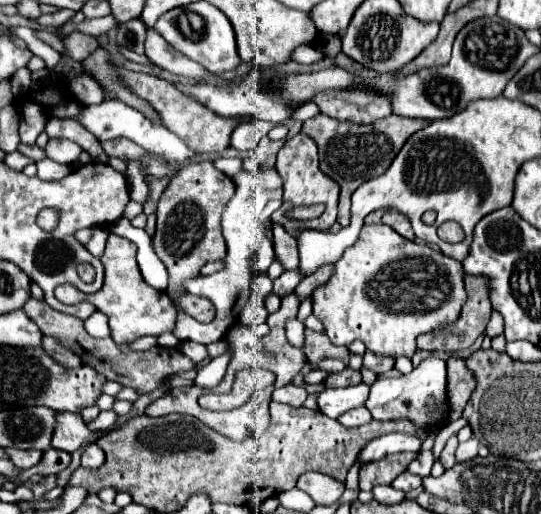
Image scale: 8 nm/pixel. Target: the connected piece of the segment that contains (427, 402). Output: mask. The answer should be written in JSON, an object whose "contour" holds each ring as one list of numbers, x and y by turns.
{"contour":[[428,357,418,367,414,367,408,375,400,375,396,379,378,377,376,383,370,387,370,397,366,401,366,407,376,421,408,419,416,427,424,427,424,429,434,429,444,425,450,417,446,361,440,357]]}

